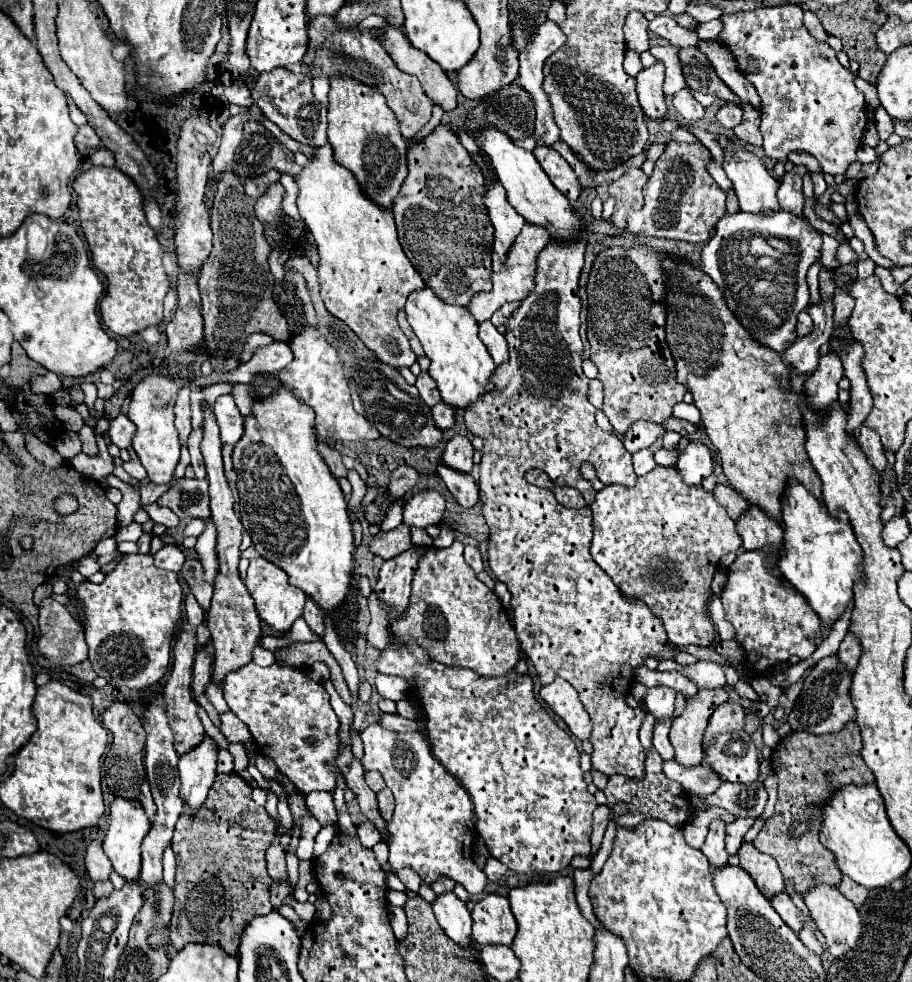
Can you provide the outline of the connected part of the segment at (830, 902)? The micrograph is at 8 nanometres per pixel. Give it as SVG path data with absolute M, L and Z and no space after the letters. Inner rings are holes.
M817 884L817 886L809 888L803 898L805 898L805 904L807 904L811 916L817 922L817 928L827 938L827 948L829 948L827 952L833 958L839 958L841 954L851 950L855 946L859 934L861 934L861 918L859 918L859 912L857 912L855 904L851 904L851 900L847 900L839 892L839 888L831 886L831 884Z

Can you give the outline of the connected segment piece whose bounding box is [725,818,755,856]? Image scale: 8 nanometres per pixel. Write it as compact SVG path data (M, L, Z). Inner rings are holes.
M735 818L731 824L727 824L727 838L725 838L725 842L727 842L729 856L737 854L741 842L743 842L743 836L753 826L753 822L755 820L751 820L751 818Z

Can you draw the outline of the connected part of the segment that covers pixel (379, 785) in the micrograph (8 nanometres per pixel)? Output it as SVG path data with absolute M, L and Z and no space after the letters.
M365 772L365 782L373 792L381 792L385 788L385 780L379 772Z

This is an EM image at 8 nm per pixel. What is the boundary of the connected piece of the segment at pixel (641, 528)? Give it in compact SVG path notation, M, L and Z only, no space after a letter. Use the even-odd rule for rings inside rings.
M655 466L651 472L647 472L645 476L641 476L637 480L637 484L633 488L627 488L627 486L621 486L621 484L611 484L611 486L605 486L601 492L597 492L595 496L595 502L591 506L593 510L593 540L591 540L591 556L593 560L603 568L603 572L621 588L621 592L625 592L625 596L631 596L631 598L639 598L639 600L645 600L645 604L651 608L651 612L663 622L665 630L667 630L667 638L669 642L677 644L677 646L687 646L687 644L695 644L695 646L711 646L711 642L717 638L715 634L715 626L707 614L707 602L709 598L713 596L711 592L711 580L713 580L713 574L715 574L715 568L719 564L719 558L725 556L727 552L733 552L733 550L739 550L741 548L741 536L737 534L735 530L735 522L733 518L727 514L727 510L713 498L711 492L707 492L703 486L687 486L683 484L679 472L675 466Z

